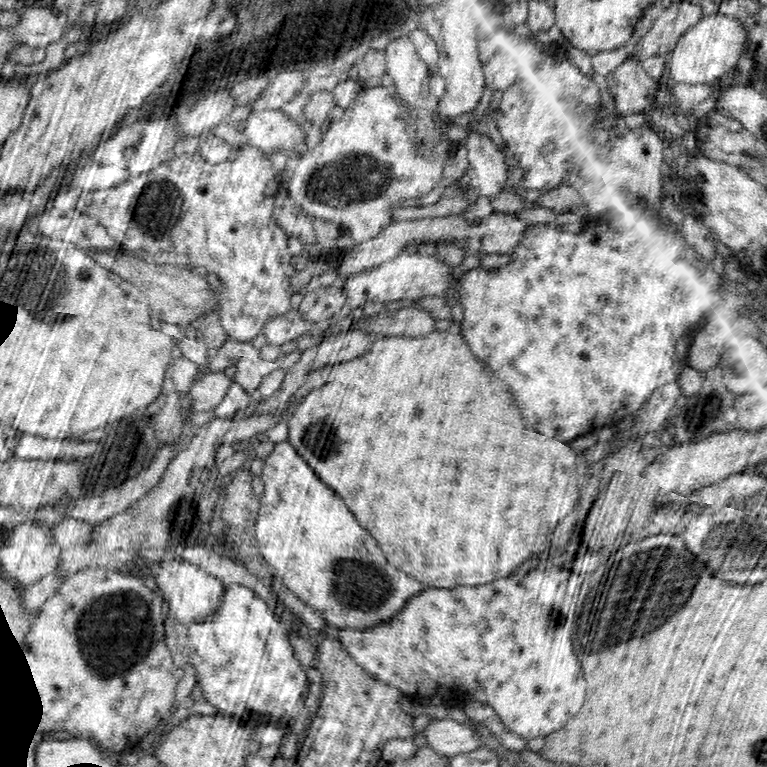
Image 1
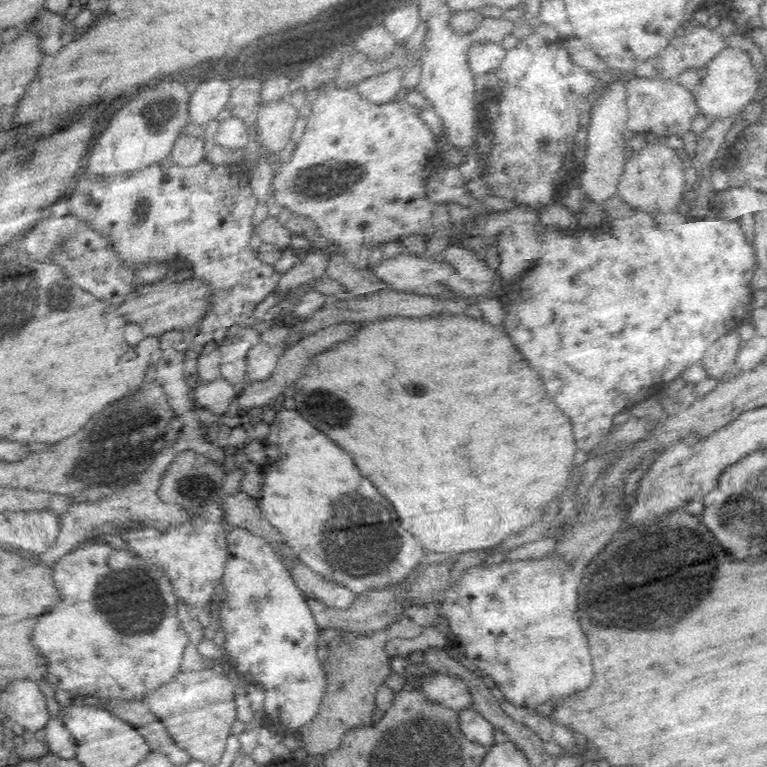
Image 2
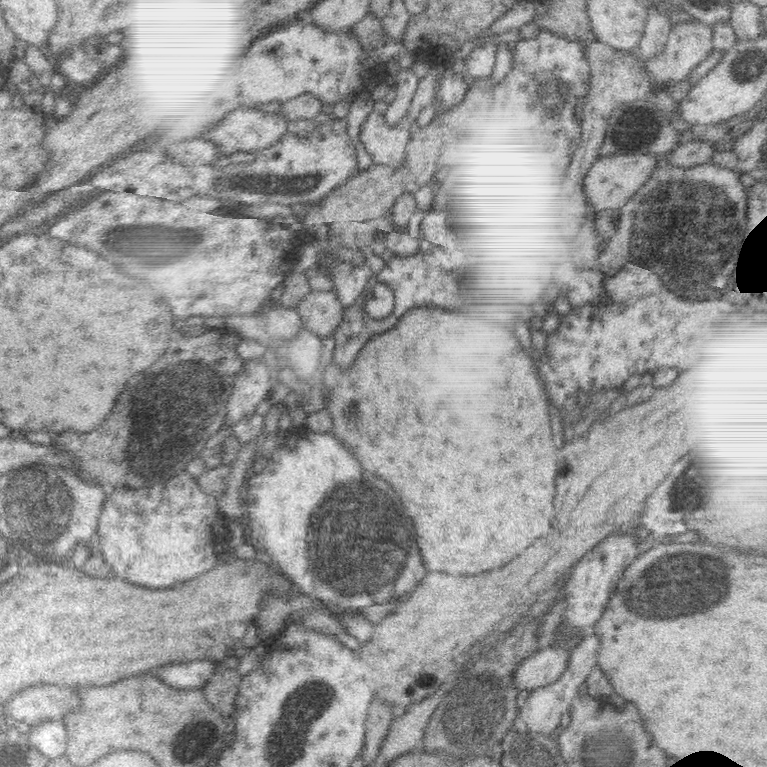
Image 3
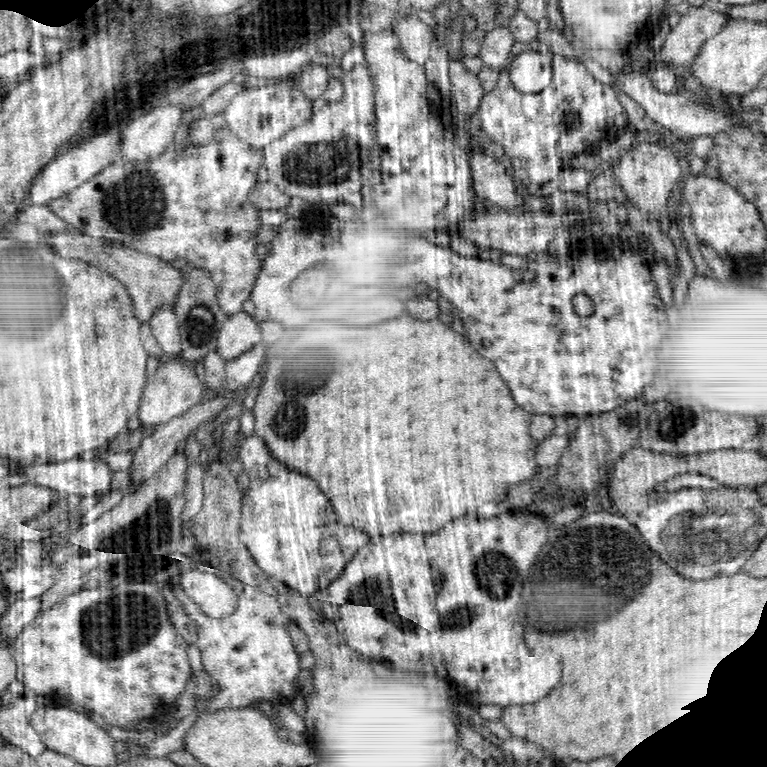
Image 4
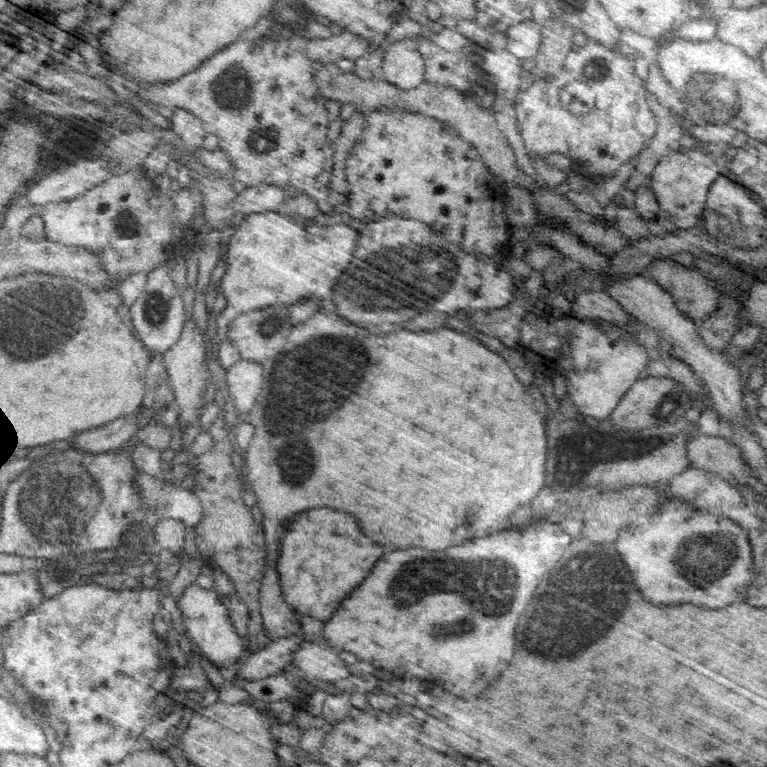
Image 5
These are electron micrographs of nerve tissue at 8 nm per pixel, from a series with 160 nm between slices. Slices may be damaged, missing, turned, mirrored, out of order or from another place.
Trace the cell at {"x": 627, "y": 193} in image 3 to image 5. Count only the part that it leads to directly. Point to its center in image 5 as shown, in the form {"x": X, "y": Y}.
{"x": 682, "y": 183}

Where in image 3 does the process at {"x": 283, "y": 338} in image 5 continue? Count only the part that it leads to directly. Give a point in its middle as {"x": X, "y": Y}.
{"x": 252, "y": 388}

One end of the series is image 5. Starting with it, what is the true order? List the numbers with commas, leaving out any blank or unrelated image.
5, 4, 1, 2, 3

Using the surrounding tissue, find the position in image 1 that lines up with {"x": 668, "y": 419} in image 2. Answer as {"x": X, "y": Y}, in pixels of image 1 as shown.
{"x": 648, "y": 441}

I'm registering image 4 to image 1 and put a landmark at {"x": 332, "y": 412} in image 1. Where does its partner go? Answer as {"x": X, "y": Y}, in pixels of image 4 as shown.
{"x": 308, "y": 381}

